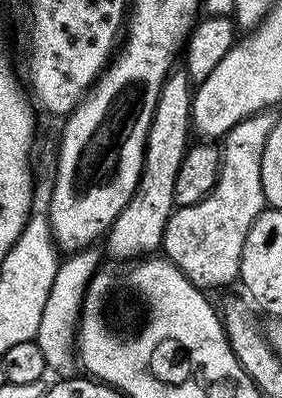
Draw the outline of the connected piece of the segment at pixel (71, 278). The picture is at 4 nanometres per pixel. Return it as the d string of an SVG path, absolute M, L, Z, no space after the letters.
M94 243L76 253L68 254L58 264L55 271L55 283L51 283L51 291L47 295L47 304L43 306L43 315L39 319L39 331L35 340L39 343L39 351L43 351L43 359L47 359L49 369L69 369L75 365L75 338L77 326L81 319L81 304L85 299L85 289L103 264L103 249Z

